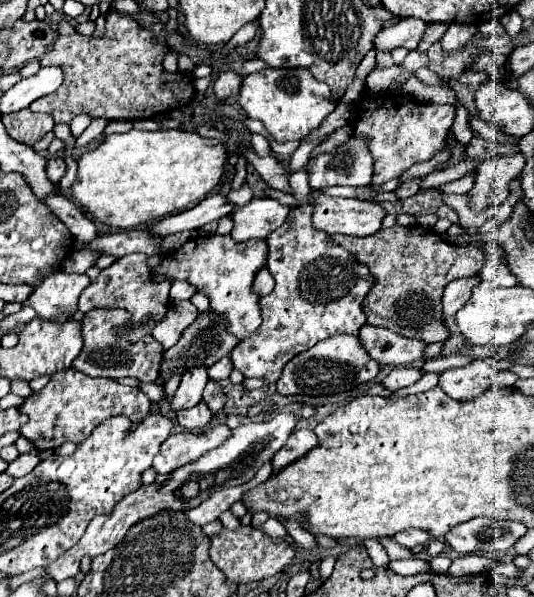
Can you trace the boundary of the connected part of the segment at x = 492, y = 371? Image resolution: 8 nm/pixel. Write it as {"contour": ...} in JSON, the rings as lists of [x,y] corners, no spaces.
{"contour":[[[476,359],[466,367],[444,371],[438,385],[452,399],[468,401],[492,387],[512,387],[516,379],[518,377],[514,373],[500,371],[496,359]]]}

